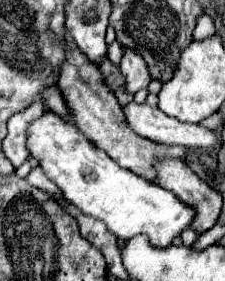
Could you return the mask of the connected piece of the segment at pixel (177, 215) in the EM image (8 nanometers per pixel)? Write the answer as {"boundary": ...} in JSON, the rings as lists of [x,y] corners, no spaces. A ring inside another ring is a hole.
{"boundary":[[[44,111],[40,119],[30,123],[26,135],[30,157],[36,159],[44,175],[60,187],[64,199],[74,203],[84,215],[104,221],[118,239],[132,239],[138,233],[146,233],[154,247],[170,247],[172,239],[192,223],[194,209],[182,205],[168,189],[118,167],[118,163],[94,147],[74,123],[56,113]]]}

